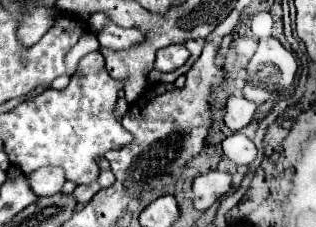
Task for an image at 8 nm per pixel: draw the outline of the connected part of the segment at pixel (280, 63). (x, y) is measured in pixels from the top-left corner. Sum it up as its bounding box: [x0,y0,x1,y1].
[243,37,297,103]

